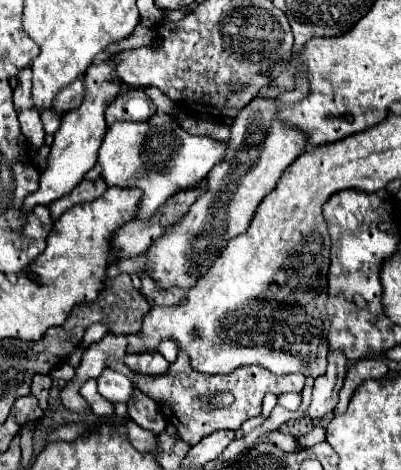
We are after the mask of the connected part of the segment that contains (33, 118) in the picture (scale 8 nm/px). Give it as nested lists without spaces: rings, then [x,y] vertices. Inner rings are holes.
[[[32,108],[32,110],[26,110],[26,112],[20,112],[18,114],[18,120],[20,120],[20,126],[22,126],[22,132],[24,136],[32,142],[32,146],[40,148],[44,144],[44,128],[42,128],[42,122],[40,122],[40,114]]]

